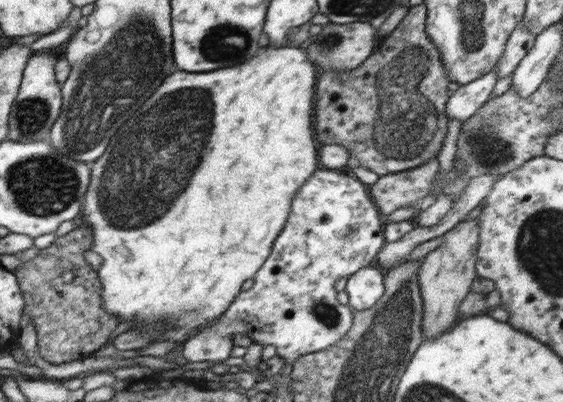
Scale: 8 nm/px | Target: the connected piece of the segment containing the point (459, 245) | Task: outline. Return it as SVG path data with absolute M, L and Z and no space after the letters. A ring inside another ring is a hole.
M479 218L477 221L463 219L441 237L443 242L421 257L422 264L418 269L422 297L421 334L424 340L443 334L457 320L457 308L468 295L469 286L475 278L473 264L478 258Z

